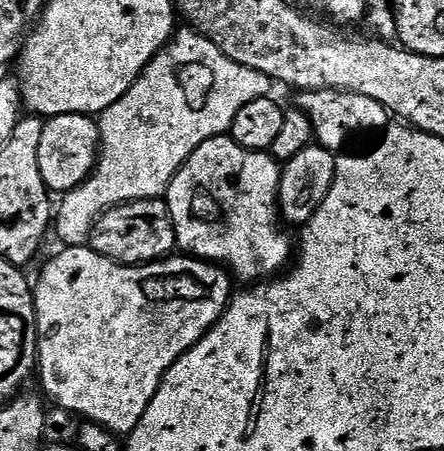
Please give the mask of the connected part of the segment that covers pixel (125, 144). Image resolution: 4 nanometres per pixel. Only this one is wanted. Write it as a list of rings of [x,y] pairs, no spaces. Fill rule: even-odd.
[[[193,29],[179,30],[154,60],[142,70],[142,75],[116,101],[100,115],[100,158],[96,169],[86,182],[65,192],[62,204],[56,207],[56,231],[66,247],[81,247],[87,242],[94,228],[94,220],[106,208],[137,199],[157,199],[165,196],[166,188],[174,174],[182,168],[186,158],[204,141],[226,135],[236,113],[248,101],[267,98],[271,94],[272,80],[259,71],[248,69],[232,61],[212,41]]]

